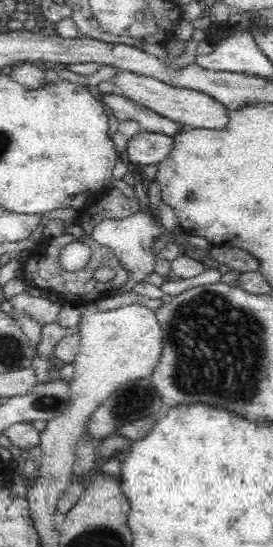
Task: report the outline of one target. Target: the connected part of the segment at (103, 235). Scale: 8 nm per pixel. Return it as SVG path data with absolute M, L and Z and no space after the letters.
M138 212L123 219L106 219L98 223L91 232L91 237L101 246L108 246L115 254L116 260L122 269L130 273L130 282L134 284L144 283L146 278L155 272L157 256L152 253L152 244L158 236L166 234L171 238L170 231L162 227L159 220L159 212Z

